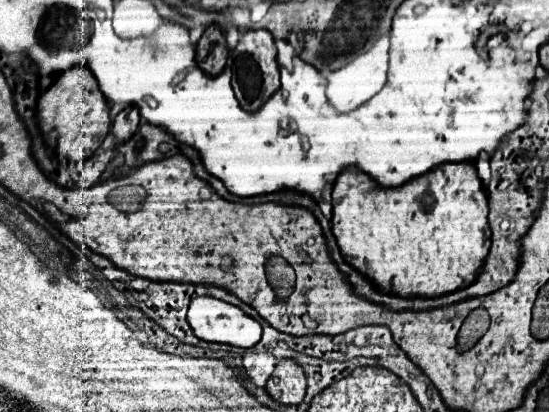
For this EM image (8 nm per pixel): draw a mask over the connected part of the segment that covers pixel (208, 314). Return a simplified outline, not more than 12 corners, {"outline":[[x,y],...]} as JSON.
{"outline":[[196,297],[192,333],[208,343],[250,349],[262,327],[240,307]]}

